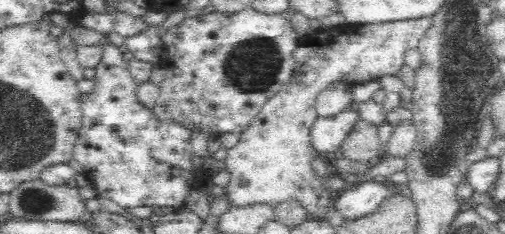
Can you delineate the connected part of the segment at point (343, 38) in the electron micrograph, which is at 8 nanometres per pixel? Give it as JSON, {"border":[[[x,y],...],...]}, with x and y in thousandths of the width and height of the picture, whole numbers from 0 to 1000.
{"border":[[[834,73],[764,98],[671,111],[650,124],[650,137],[657,137],[661,154],[657,188],[650,188],[646,154],[626,154],[634,162],[626,188],[618,179],[622,154],[614,145],[594,158],[594,197],[588,197],[578,231],[582,256],[578,338],[527,436],[501,504],[495,538],[477,564],[469,615],[450,641],[451,667],[444,692],[457,765],[448,808],[461,880],[483,880],[483,872],[503,872],[503,863],[533,863],[549,876],[558,855],[588,846],[610,889],[616,932],[632,932],[636,915],[646,910],[659,825],[646,803],[642,774],[626,752],[616,718],[620,679],[630,667],[614,620],[612,585],[614,543],[630,500],[624,466],[630,410],[642,385],[663,368],[705,368],[749,342],[764,316],[784,321],[802,274],[802,226],[826,201],[855,94],[851,73]]]}

